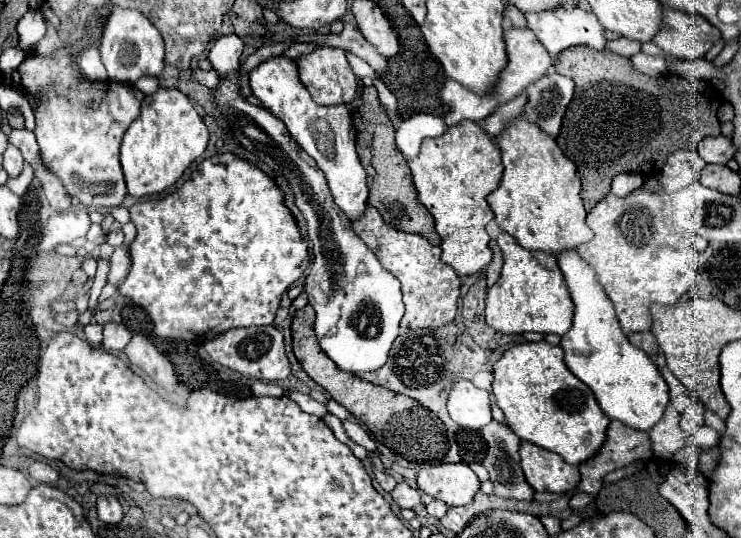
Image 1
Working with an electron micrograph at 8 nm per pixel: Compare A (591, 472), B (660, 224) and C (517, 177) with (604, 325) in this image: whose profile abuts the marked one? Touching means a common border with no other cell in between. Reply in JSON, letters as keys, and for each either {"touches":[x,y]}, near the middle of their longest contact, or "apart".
{"A":{"touches":[628,425]},"B":{"touches":[603,289]},"C":{"touches":[567,249]}}

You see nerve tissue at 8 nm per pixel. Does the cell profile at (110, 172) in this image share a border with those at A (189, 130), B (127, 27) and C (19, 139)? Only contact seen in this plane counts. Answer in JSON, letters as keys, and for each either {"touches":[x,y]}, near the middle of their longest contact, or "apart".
{"A":{"touches":[120,145]},"B":{"touches":[121,83]},"C":{"touches":[37,142]}}

